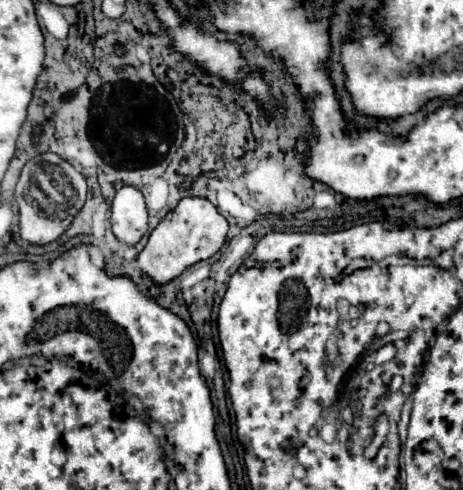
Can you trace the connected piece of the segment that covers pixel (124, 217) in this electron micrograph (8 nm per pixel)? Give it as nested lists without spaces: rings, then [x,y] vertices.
[[[124,186],[116,192],[110,222],[114,236],[130,246],[140,242],[140,238],[148,232],[146,202],[134,186]]]

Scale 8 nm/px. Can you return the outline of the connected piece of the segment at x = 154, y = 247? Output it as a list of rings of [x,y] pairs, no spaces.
[[[182,198],[180,204],[172,212],[168,212],[164,220],[156,226],[156,230],[150,234],[148,244],[136,258],[138,268],[140,272],[148,274],[154,280],[154,284],[162,286],[178,278],[188,266],[212,258],[226,242],[226,234],[228,234],[228,222],[210,200]]]

